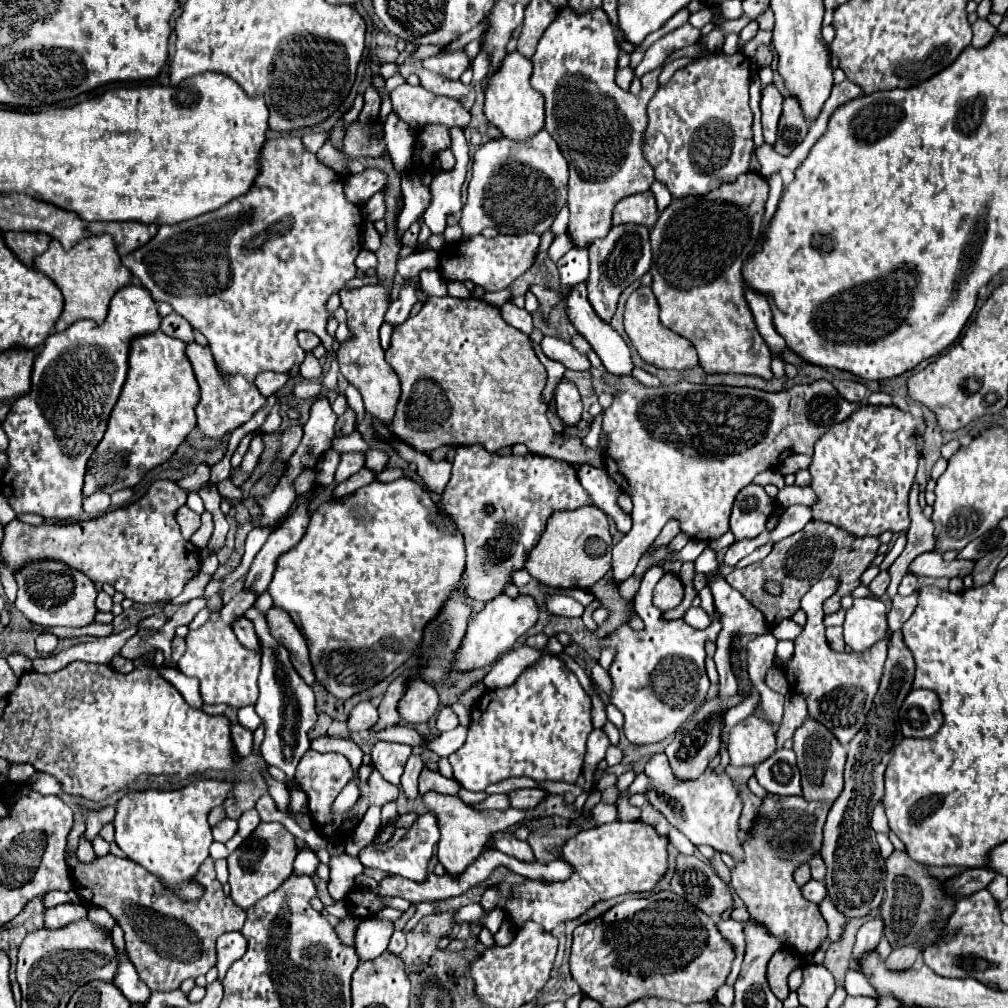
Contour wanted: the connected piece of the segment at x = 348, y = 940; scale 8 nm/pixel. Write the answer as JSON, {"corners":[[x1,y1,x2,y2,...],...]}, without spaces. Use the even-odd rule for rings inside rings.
{"corners":[[347,916,345,920,339,922,339,926,335,928,337,930,337,936,341,938,343,944,347,946,353,946,355,944,355,938,353,938,353,930,357,928,357,920,353,916]]}

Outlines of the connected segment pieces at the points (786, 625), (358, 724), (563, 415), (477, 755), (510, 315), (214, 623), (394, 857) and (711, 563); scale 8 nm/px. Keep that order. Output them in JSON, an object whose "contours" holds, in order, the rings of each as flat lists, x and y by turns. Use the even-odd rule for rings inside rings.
{"contours":[[[783,620,781,624,777,624,777,626,771,630,771,634,773,634,777,640,795,640,799,632,801,632,801,626,793,624,791,620]],[[361,702,351,710,351,718,349,718,349,730,351,732,359,732,359,730,369,730,371,726,375,726,375,722,379,720,377,708,371,702]],[[561,380,555,388,555,400,557,400,557,414,563,420,563,424,569,428,577,426,581,420,581,412,583,412,581,396,577,388,569,384,567,380]],[[543,656,513,686,489,690,473,704,467,742,449,756,449,762,455,780,477,792,511,776,575,784,591,730,591,700,579,680,557,656]],[[507,302,501,308,501,314,503,314,503,320,507,324,511,324,513,328,517,328,517,330,521,330,525,334,533,332,533,320,531,320,531,316,523,308,517,308,513,302]],[[207,620,199,630,189,630,185,642,187,650,177,666,183,674,201,682,199,688,205,704,227,704,231,708,243,708,257,700,257,672,261,666,257,660,257,650,245,648,229,624,223,620]],[[427,812,423,816,417,818,417,822,409,828,409,832,405,834,405,838,393,846,389,852,375,852,375,848,369,848,369,844,359,852,359,862,365,868,375,868,375,870,383,870,389,874,397,874,415,882,425,882,427,880,427,864,429,858,433,854,433,846,439,840,439,826,437,826,437,818,433,812]],[[705,548,703,554,695,560,695,574,705,574,705,572,711,572,717,568,719,568,719,562,717,562,715,552,711,548]]]}

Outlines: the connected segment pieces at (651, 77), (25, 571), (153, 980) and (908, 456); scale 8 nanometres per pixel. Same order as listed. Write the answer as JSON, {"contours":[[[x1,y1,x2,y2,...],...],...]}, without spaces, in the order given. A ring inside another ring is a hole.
{"contours":[[[561,8,553,24,549,24,545,34,541,36,531,62,531,86,545,96,545,130,559,144,559,150,569,164,567,200,571,216,567,234,573,238,575,246,587,248,593,240,607,236,611,226,611,210,621,198,645,192,653,184,653,168,649,168,649,164,645,164,645,158,641,156,641,132,647,124,647,102,657,90,657,74,647,74,643,78,643,90,639,96,633,96,615,84,617,38,615,28,601,8,583,14,577,14,571,8]],[[37,560,15,570,13,576,19,584,15,608,21,610,31,622,41,626,73,626,73,628,81,628,93,622,97,612,95,608,97,588,83,572,77,572,75,568,59,560]],[[113,854,95,858,91,864,81,864,75,856,67,856,71,868,73,888,81,900,111,912,111,916,125,930,125,948,131,962,137,968,139,978,151,988,151,992,171,992,187,978,207,974,215,958,215,940,223,932,241,930,245,922,245,910,239,908,231,896,225,896,221,882,215,876,213,860,205,860,195,882,205,888,199,900,187,902,173,894,157,876,151,876,145,868,133,860,123,860]],[[863,404,847,420,835,424,815,442,813,462,809,472,813,476,813,490,819,502,811,506,813,518,829,522,847,530,853,536,881,536,883,532,899,534,909,528,909,506,907,498,915,480,919,458,923,456,923,446,919,438,923,436,923,418,911,416,909,410,897,406,869,406]]]}

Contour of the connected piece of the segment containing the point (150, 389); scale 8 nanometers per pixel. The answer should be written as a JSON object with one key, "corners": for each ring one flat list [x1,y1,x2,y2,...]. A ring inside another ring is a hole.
{"corners":[[155,330,151,334,137,336,131,342,129,350,129,372,127,372,127,382,123,386,123,392,111,412,107,430,103,440,97,444,95,452,91,454,87,462,87,472,85,472,85,484,83,484,83,494,89,496,95,490,103,490,107,494,113,494,121,488,131,488,135,486,151,468,163,464,175,450,177,446,185,440,185,436,195,428,195,406,199,402,199,384,195,380,191,362,185,354,185,342,167,336,161,330]]}

